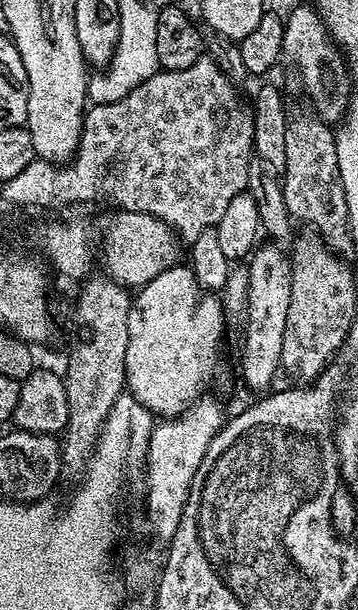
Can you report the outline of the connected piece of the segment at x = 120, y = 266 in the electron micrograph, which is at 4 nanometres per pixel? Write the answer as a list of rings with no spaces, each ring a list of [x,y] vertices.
[[[121,210],[109,221],[102,237],[102,259],[105,267],[103,270],[111,280],[126,288],[142,288],[151,282],[156,275],[176,266],[181,258],[179,257],[178,244],[180,244],[179,238],[171,226],[160,219],[156,219],[151,213]]]

